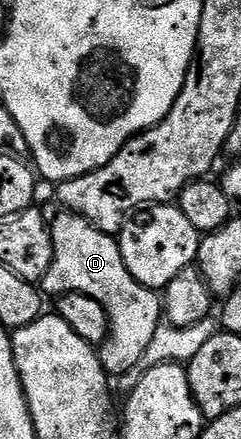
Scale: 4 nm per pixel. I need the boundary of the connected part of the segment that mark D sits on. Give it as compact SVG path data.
M59 201L43 203L42 209L50 216L48 231L54 244L54 260L42 283L43 293L81 294L98 300L108 313L108 337L98 346L100 362L110 376L130 372L142 360L150 340L154 340L154 332L162 325L161 295L130 276L130 268L122 260L120 243L113 235L102 232L72 210L63 209Z

